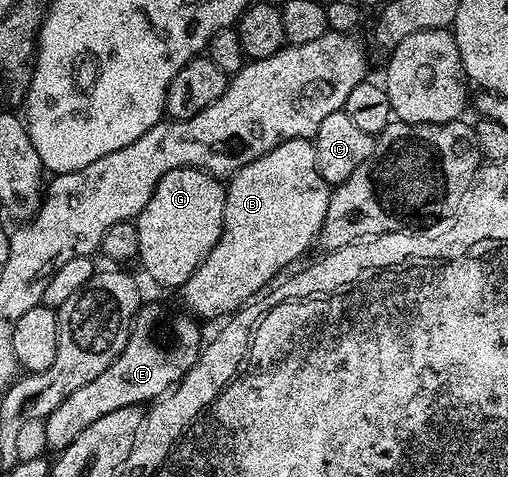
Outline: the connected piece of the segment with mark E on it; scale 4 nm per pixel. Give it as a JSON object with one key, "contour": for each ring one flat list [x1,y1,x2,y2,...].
{"contour":[[148,302,140,307,124,349,108,369,79,390,74,390,42,421,43,436,49,447,62,450,77,438,77,434,81,434,81,430,85,430,85,426,97,422,97,418,113,414,113,410,121,410,121,406,143,406,154,402,174,389,183,375,199,361,205,340,205,336,199,333,200,321,186,311,178,311]]}

